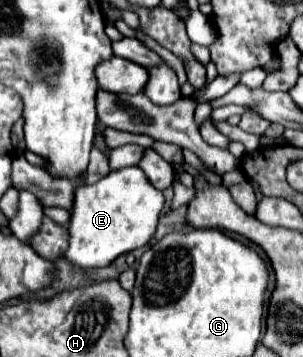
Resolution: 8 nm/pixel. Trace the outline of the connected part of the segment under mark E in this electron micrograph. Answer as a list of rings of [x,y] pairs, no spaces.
[[[139,167],[111,171],[95,185],[79,187],[71,207],[71,219],[67,227],[69,247],[63,251],[63,259],[83,271],[91,271],[107,267],[121,253],[145,247],[157,229],[163,205],[163,193],[149,183]]]

